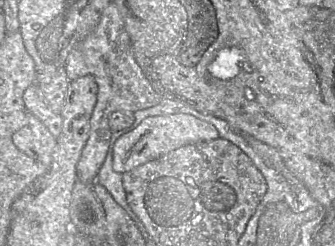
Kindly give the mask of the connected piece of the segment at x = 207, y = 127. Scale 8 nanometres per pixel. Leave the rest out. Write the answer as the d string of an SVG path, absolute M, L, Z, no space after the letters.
M180 113L147 117L116 141L113 147L113 169L117 173L124 174L184 145L218 138L219 133L213 125L193 115Z

